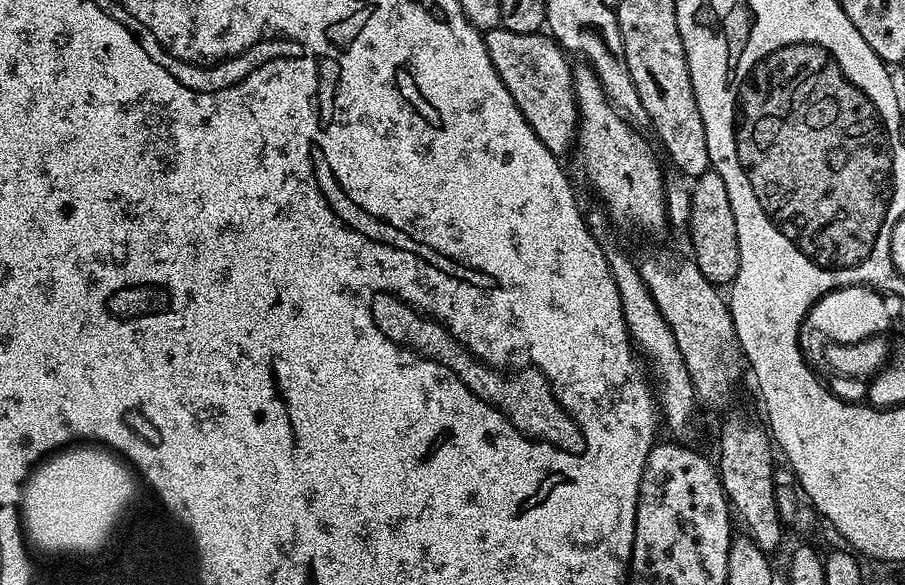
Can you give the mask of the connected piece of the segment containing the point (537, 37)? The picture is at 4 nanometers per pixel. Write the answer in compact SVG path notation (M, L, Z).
M499 27L483 33L484 45L502 78L502 86L510 90L510 98L522 110L522 118L538 134L542 146L553 152L557 158L573 151L578 131L576 95L572 89L573 65L568 65L569 57L551 35L531 32L514 34L514 30Z

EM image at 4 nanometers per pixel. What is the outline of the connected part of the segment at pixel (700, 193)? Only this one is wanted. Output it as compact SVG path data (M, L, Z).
M711 170L695 177L690 191L690 218L686 235L692 239L691 259L696 261L698 270L711 284L731 285L738 274L738 226L734 226L734 210L730 210L730 194L726 194L726 182Z

